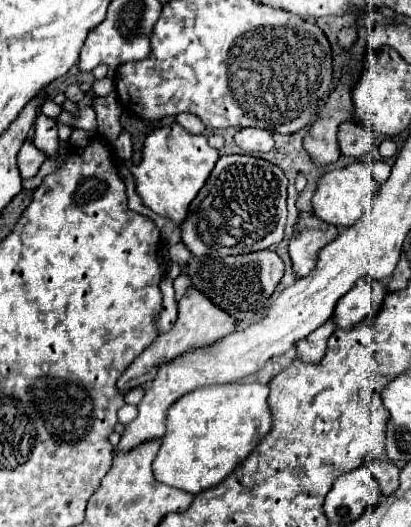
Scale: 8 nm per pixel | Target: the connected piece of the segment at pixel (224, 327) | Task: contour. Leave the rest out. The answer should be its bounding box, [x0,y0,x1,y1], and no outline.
[117,287,235,393]

